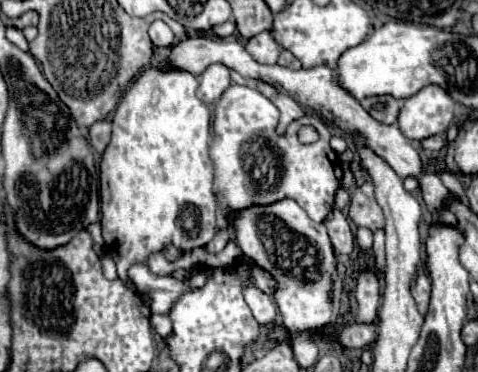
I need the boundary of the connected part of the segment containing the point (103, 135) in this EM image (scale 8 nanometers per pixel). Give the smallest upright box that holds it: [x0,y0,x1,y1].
[89,119,111,153]

